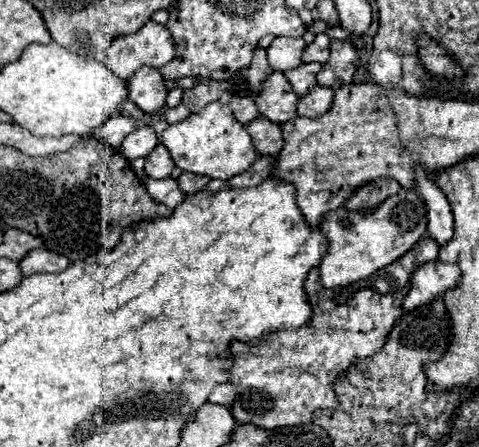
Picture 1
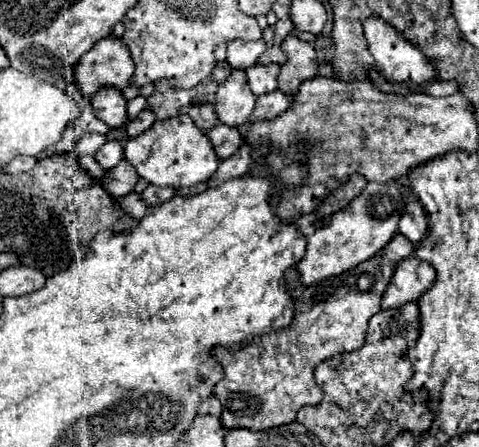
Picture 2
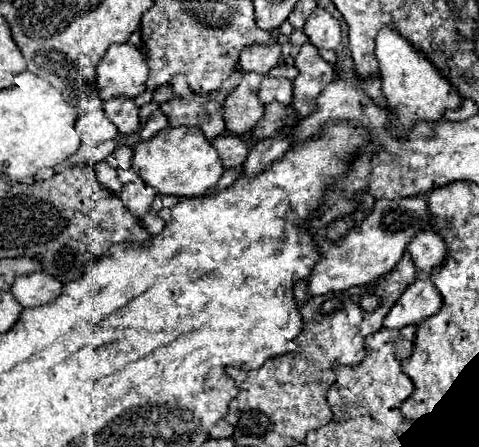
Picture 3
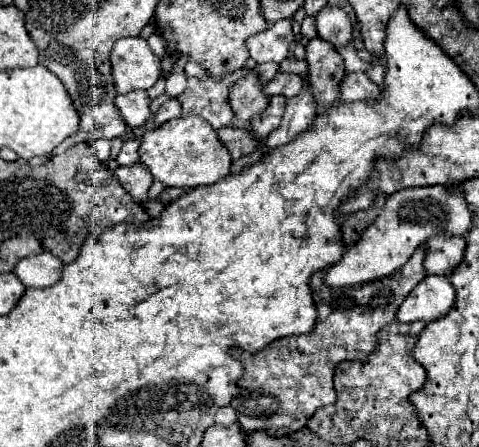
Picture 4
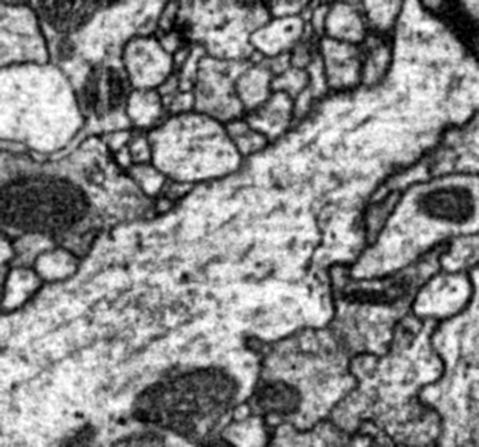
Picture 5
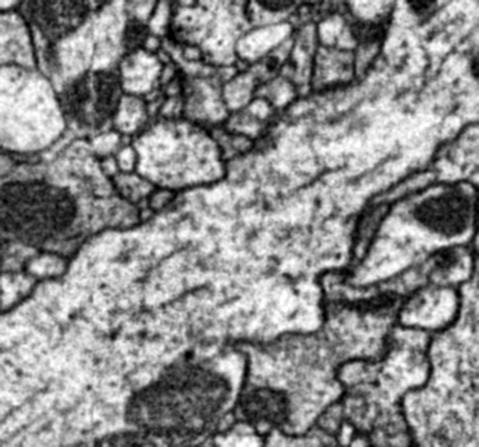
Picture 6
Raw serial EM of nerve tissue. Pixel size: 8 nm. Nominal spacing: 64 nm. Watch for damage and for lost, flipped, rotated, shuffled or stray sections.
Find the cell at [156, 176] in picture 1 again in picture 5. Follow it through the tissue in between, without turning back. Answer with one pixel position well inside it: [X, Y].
[146, 177]

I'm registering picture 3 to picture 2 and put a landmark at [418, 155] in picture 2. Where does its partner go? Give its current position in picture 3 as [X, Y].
[428, 174]

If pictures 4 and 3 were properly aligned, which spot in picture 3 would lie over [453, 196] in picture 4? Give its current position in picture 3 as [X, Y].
[442, 204]

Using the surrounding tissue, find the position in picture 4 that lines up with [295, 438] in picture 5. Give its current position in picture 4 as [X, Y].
[279, 445]

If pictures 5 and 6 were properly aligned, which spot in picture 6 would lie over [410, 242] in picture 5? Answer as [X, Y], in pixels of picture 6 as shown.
[397, 250]

